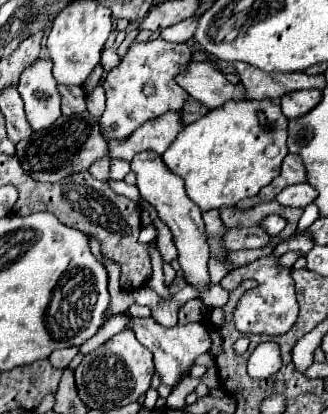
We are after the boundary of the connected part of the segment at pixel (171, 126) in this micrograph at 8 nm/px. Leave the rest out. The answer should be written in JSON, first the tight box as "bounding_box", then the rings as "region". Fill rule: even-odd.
{"bounding_box":[109,112,185,160],"region":[[[165,112],[159,118],[153,118],[145,122],[141,128],[133,132],[133,136],[125,142],[109,142],[111,158],[123,158],[131,160],[133,154],[143,150],[157,150],[157,154],[165,152],[177,134],[185,128],[181,112]]]}

